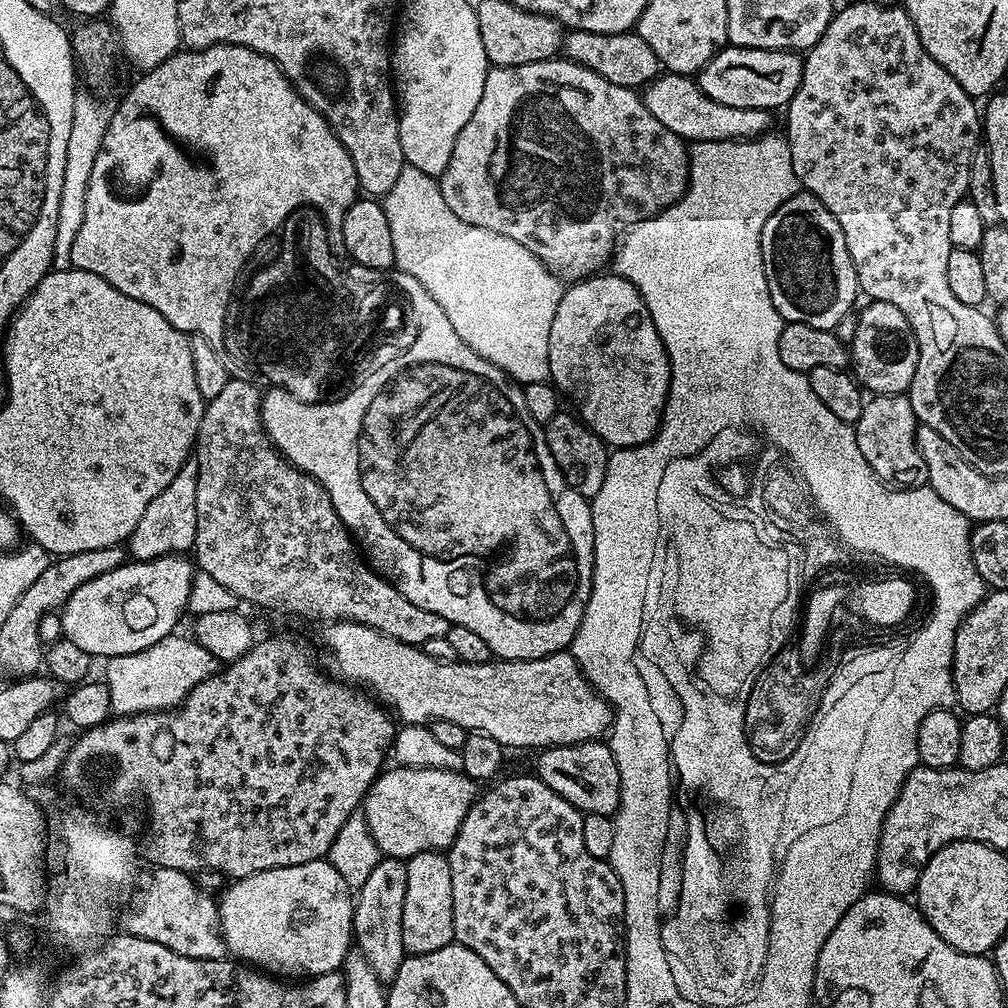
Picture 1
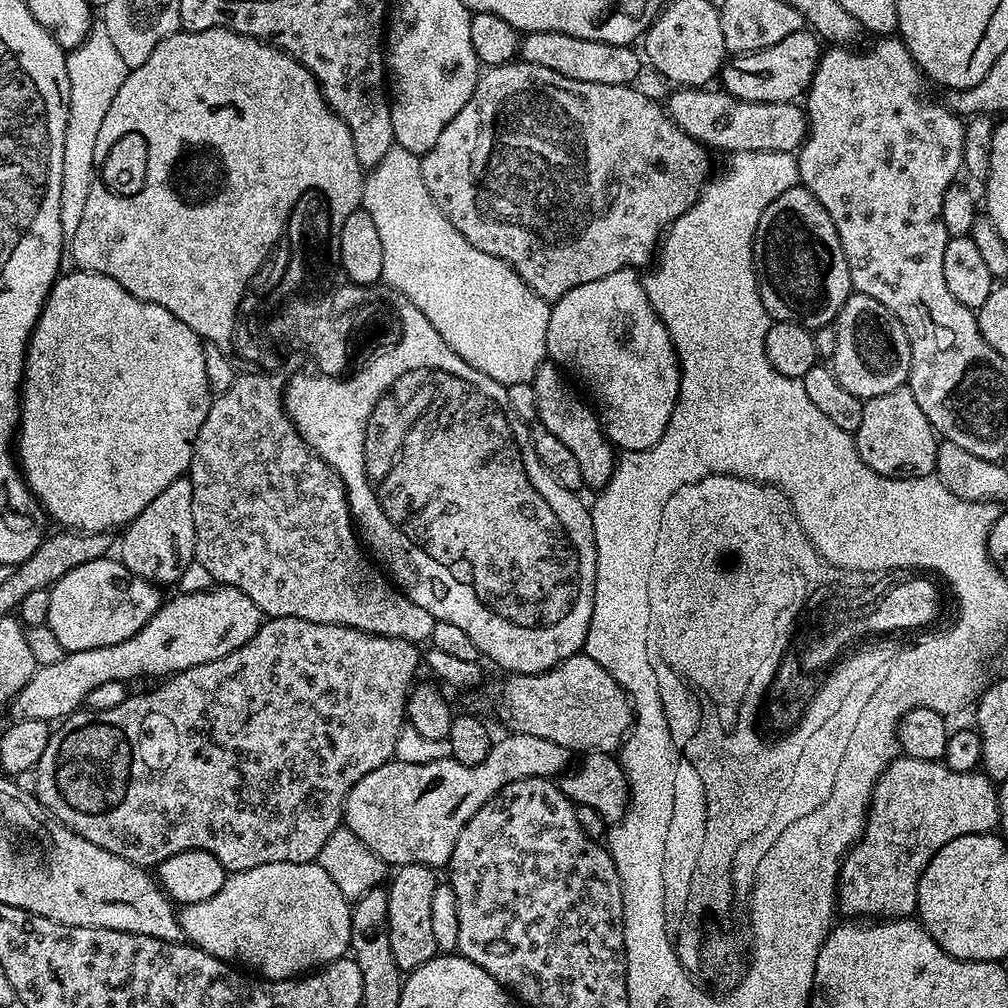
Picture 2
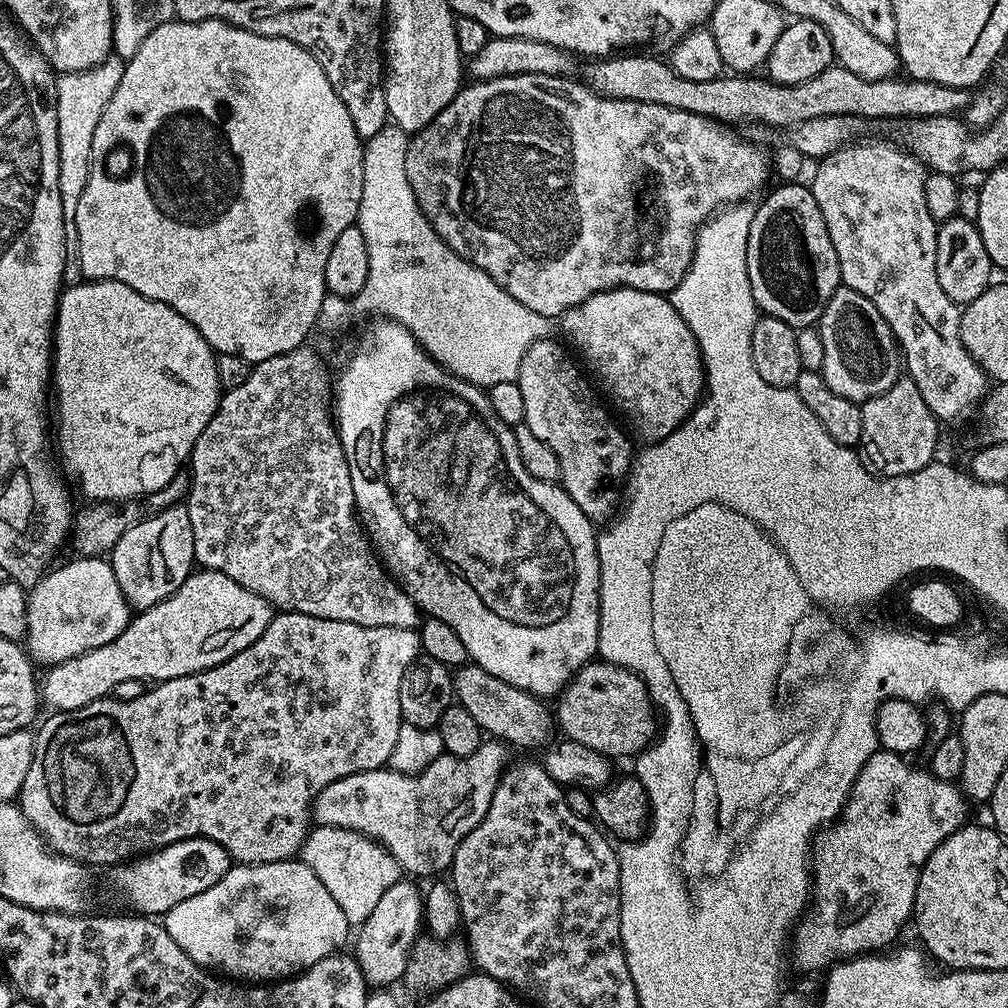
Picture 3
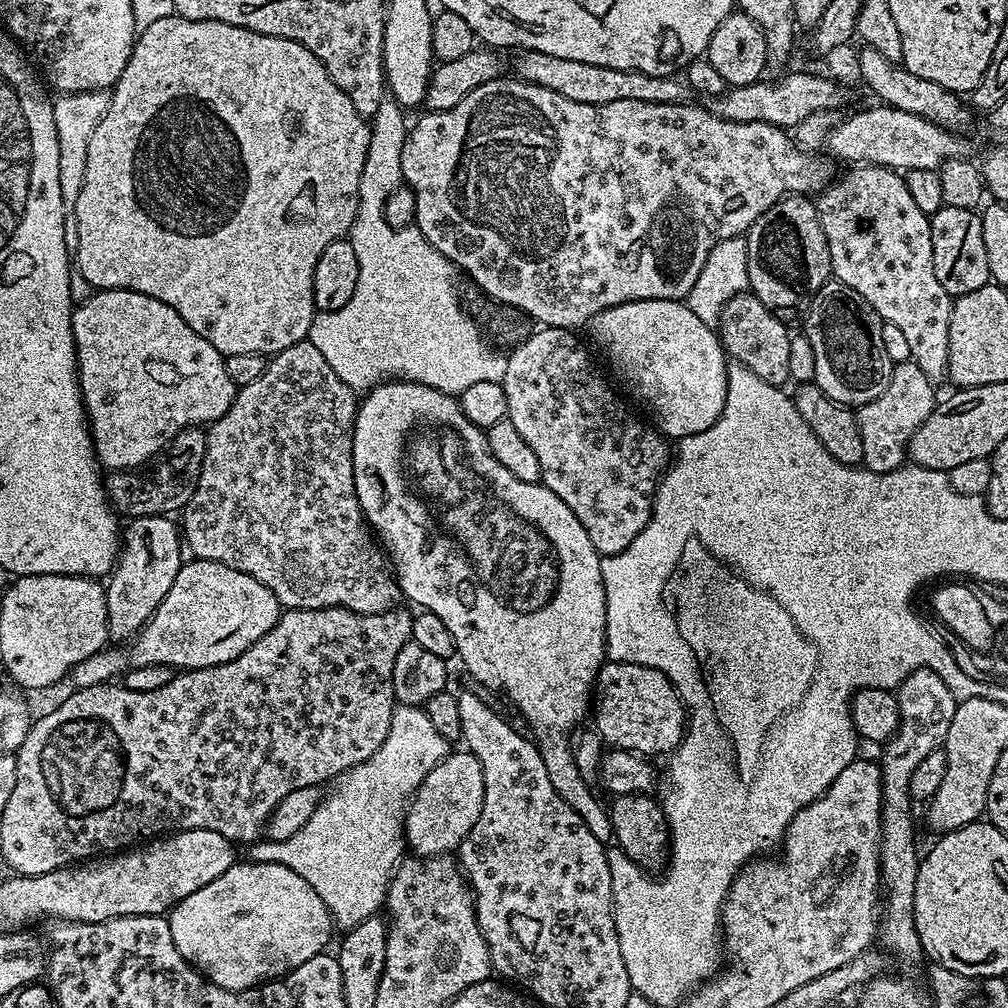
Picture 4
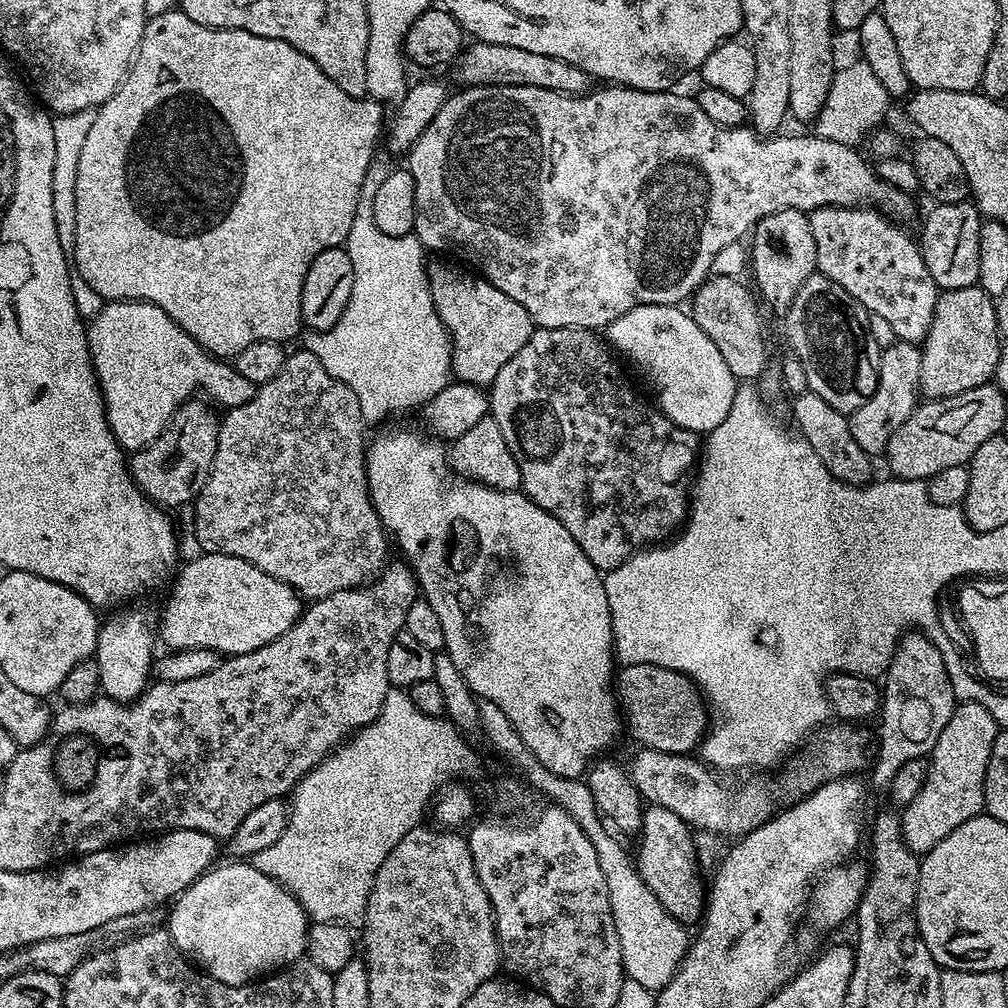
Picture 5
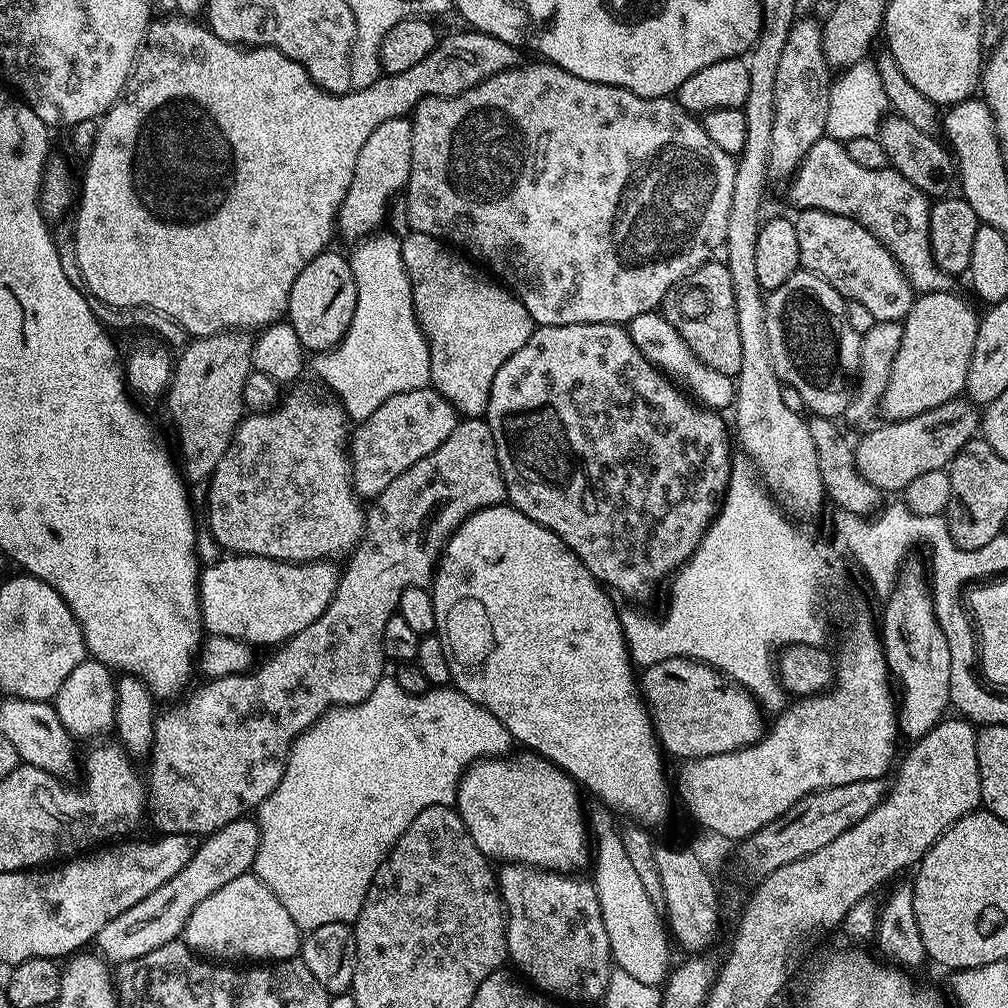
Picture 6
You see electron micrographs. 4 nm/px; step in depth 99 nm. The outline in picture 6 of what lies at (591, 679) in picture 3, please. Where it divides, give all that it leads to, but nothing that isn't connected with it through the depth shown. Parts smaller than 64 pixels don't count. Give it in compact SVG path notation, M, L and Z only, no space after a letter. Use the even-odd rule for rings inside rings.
M679 656L666 658L666 662L649 664L639 673L638 683L640 694L648 706L648 714L652 717L652 731L661 749L669 757L680 756L679 759L685 761L697 760L710 754L726 754L744 748L747 744L755 744L766 731L765 713L751 692L699 660L687 660L685 656Z

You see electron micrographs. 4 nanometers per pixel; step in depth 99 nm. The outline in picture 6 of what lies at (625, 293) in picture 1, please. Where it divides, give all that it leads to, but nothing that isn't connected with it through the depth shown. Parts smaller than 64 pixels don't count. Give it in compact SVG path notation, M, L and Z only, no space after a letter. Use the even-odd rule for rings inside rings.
M659 311L638 314L638 318L634 318L627 325L627 330L640 353L665 376L671 378L677 385L683 386L687 395L695 403L713 410L733 407L736 398L736 385L733 377L718 374L718 370L703 364Z

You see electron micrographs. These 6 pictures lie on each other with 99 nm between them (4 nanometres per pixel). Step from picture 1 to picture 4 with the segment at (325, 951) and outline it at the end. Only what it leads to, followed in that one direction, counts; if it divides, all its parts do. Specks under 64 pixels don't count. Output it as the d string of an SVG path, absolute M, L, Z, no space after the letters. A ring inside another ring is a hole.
M237 862L232 865L230 870L226 870L226 874L214 878L214 882L194 890L194 894L182 898L182 902L178 902L171 909L168 925L170 926L170 938L174 942L174 946L178 946L178 954L182 954L182 958L186 958L189 964L200 975L207 976L210 982L235 992L255 988L257 984L269 980L279 980L287 972L292 972L298 966L302 966L302 962L310 962L310 958L321 955L327 949L324 947L328 944L328 935L334 932L332 915L326 910L326 902L322 902L322 898L318 898L318 894L314 894L314 886L310 886L310 882L306 882L306 878L298 878L298 874L294 874L294 870L281 864L257 864L255 862Z

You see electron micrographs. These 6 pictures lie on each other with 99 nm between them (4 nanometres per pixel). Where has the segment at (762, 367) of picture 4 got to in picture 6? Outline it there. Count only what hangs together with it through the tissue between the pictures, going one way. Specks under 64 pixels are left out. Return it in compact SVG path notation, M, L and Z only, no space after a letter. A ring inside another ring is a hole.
M713 258L708 263L698 266L690 275L684 276L666 294L662 305L662 314L666 322L681 335L686 346L694 352L703 364L718 370L718 374L736 377L742 370L740 354L740 335L738 334L738 318L734 306L734 286L730 282L730 270L727 263Z

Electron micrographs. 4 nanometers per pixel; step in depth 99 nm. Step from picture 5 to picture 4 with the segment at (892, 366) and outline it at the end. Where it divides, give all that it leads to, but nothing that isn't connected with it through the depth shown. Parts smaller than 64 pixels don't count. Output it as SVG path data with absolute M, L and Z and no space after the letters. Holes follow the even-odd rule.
M910 358L893 367L886 390L870 402L855 409L858 430L862 434L863 467L872 472L892 472L905 463L908 455L908 440L930 418L938 403L934 382L922 374L922 370Z

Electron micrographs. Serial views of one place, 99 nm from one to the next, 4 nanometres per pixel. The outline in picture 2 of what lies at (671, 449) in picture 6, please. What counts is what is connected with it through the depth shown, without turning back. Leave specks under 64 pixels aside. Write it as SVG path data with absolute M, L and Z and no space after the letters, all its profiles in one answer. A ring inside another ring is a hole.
M551 362L541 364L536 372L535 385L538 394L538 424L539 427L550 430L552 434L562 438L578 458L578 466L582 466L582 478L590 489L603 490L608 485L614 467L614 445L608 441L600 417L591 403L583 404L572 393L570 385L564 381L565 373Z

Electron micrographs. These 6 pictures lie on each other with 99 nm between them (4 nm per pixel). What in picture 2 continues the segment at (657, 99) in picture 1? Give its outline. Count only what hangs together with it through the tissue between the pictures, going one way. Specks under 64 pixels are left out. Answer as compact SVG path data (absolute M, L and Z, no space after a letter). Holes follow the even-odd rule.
M677 87L676 92L669 100L666 100L666 111L668 117L681 128L686 134L690 134L698 143L709 150L721 148L724 154L734 152L774 152L777 154L796 154L804 145L808 136L808 113L799 103L796 102L750 102L740 100L737 96L717 90L711 92L711 87L703 88L681 88Z

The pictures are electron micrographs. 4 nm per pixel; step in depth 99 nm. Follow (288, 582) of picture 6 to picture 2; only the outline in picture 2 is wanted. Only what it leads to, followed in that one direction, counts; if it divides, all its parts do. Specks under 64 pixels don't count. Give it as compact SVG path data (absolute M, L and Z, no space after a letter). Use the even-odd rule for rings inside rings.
M211 586L205 592L184 592L181 596L176 596L173 600L165 599L161 603L160 608L152 615L152 619L146 622L146 626L142 626L142 630L138 630L138 634L134 634L126 642L118 642L114 646L102 646L101 648L91 648L90 650L78 650L70 652L63 656L58 662L54 662L54 666L39 666L35 674L30 678L30 682L26 682L26 686L13 698L10 705L10 716L13 721L17 720L46 720L49 722L59 722L66 716L71 716L73 712L81 711L85 707L85 700L96 686L105 685L106 682L132 682L139 676L160 676L156 678L167 678L178 672L185 672L187 668L193 668L199 664L206 662L214 662L218 658L222 658L226 654L230 654L234 650L238 650L238 646L242 646L246 642L250 642L250 638L254 638L254 634L259 630L262 623L262 613L258 606L254 606L254 602L250 602L250 598L246 598L246 594L242 594L242 590L237 588L226 588L223 586Z

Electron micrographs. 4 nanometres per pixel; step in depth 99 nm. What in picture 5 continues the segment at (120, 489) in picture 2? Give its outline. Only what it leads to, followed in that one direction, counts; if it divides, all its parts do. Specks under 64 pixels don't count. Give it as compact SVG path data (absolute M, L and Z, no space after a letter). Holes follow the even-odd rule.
M113 300L103 307L87 325L88 349L92 355L96 381L100 383L100 393L104 396L104 413L108 425L120 447L129 453L154 442L173 414L197 393L205 392L200 394L224 410L237 408L254 398L257 385L252 384L250 378L242 378L242 374L238 374L231 363L212 355L198 341L190 338L190 334L186 334L186 330L182 330L182 326L178 326L178 322L174 322L166 310L145 300Z

